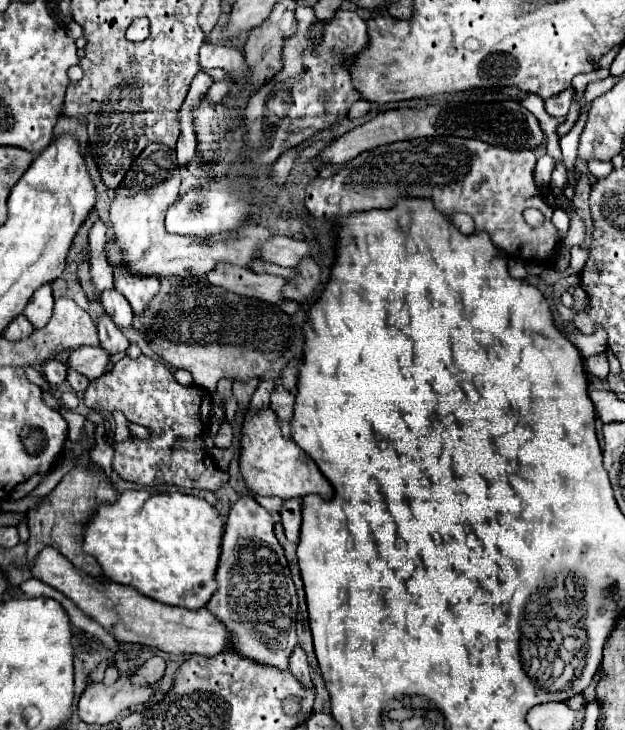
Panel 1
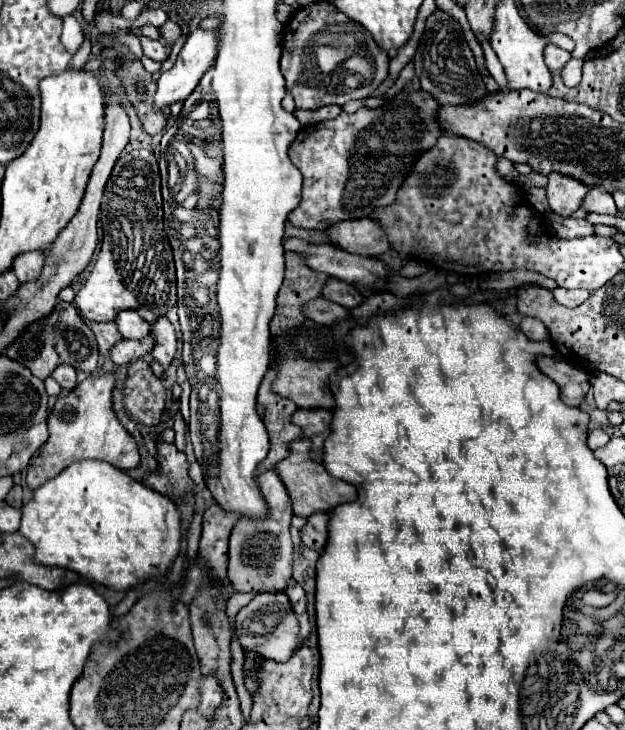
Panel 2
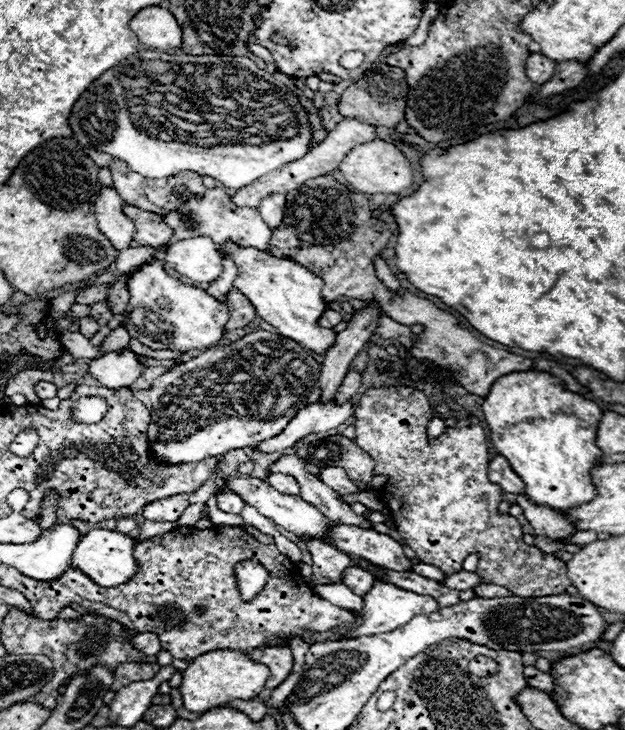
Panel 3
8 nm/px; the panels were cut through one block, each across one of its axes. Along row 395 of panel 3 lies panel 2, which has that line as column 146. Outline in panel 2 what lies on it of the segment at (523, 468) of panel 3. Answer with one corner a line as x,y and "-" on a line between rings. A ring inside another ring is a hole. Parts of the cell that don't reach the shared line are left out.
76,460
34,490
32,498
22,506
22,524
18,532
34,544
34,562
72,570
86,580
114,590
128,590
142,580
164,574
174,562
180,550
180,510
172,500
142,486
108,462

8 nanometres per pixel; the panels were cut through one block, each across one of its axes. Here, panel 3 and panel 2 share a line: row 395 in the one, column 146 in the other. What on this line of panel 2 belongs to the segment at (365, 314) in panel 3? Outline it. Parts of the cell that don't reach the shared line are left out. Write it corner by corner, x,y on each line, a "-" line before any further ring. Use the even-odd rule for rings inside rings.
134,310
120,312
116,316
116,324
118,324
120,334
128,340
142,340
144,336
150,334
150,324
144,318
140,318
138,312
134,312

